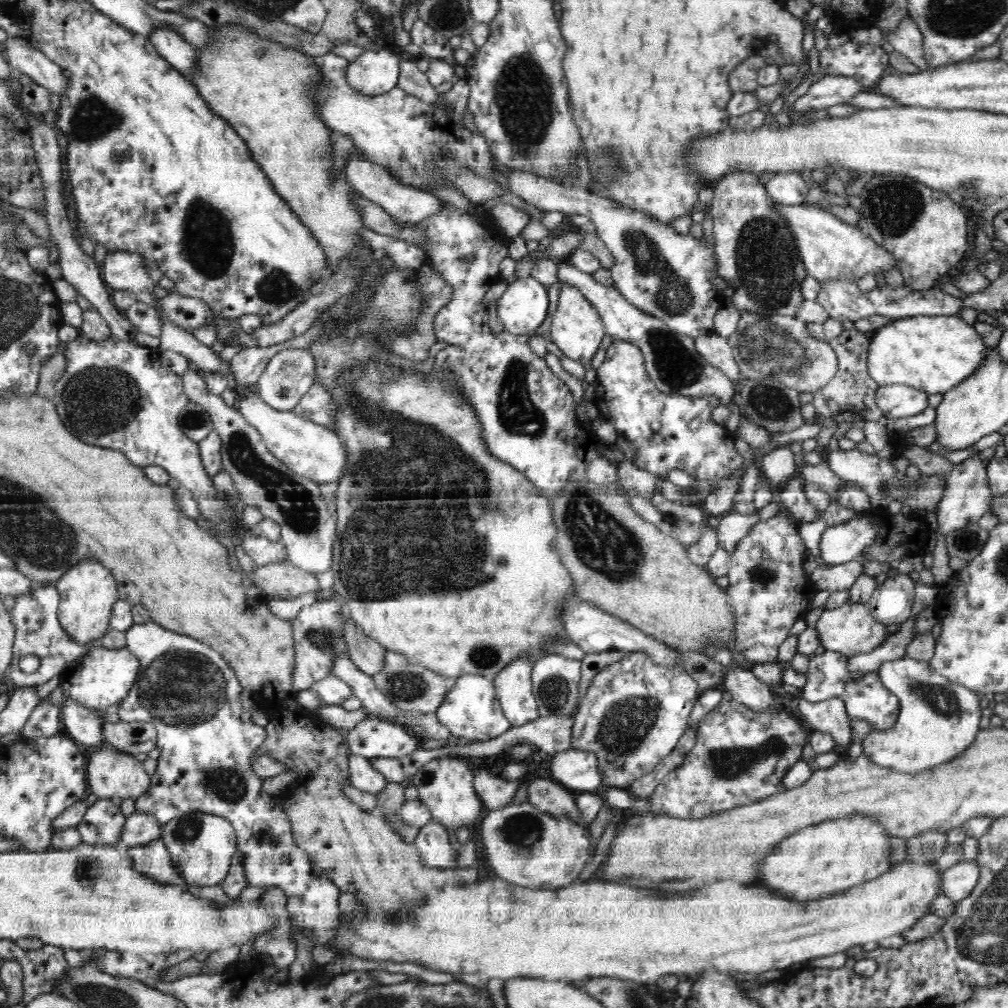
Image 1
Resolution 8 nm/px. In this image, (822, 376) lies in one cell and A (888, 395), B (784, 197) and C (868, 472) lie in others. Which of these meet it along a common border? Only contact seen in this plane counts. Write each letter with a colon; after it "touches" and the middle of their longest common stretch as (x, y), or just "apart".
A: apart
B: apart
C: apart

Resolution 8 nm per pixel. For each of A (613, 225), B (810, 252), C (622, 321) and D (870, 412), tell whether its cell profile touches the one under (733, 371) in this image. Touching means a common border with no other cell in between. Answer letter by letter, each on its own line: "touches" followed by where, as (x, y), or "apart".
A: touches (704, 334)
B: apart
C: touches (711, 363)
D: apart

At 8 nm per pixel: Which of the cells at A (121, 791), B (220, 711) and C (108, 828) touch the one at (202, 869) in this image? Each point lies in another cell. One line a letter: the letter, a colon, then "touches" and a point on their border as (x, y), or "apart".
A: apart
B: touches (215, 815)
C: apart

